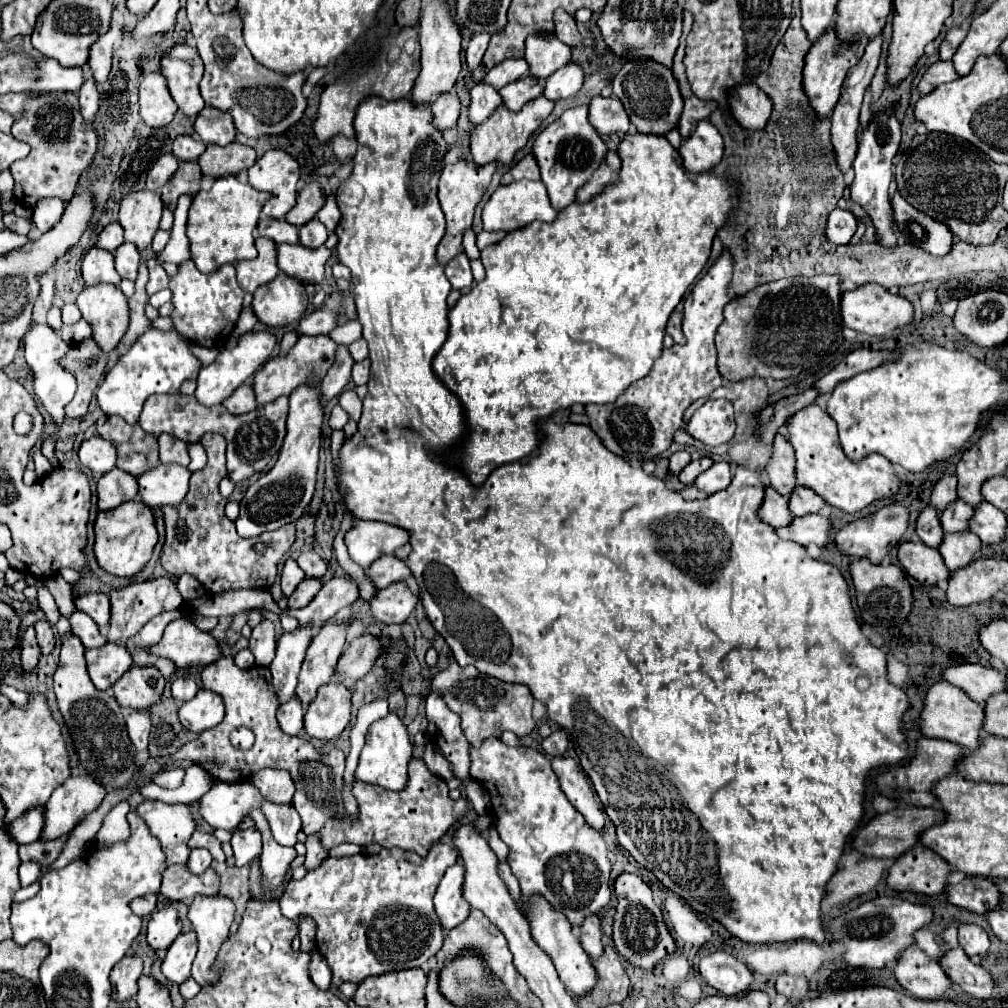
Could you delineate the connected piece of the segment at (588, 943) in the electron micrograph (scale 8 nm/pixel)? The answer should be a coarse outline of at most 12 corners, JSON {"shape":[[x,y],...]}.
{"shape":[[586,917],[578,935],[584,951],[602,955],[600,917]]}

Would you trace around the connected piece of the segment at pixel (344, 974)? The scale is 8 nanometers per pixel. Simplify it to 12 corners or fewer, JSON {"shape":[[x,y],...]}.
{"shape":[[383,848],[324,859],[279,905],[318,925],[332,983],[422,967],[458,859]]}

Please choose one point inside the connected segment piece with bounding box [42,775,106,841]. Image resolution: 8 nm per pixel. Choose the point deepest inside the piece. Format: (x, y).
(80, 795)

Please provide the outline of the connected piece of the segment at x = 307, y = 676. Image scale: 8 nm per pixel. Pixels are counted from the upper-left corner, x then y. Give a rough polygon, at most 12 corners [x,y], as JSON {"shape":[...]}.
{"shape":[[346,621],[312,639],[296,687],[304,709],[330,683],[344,649]]}

